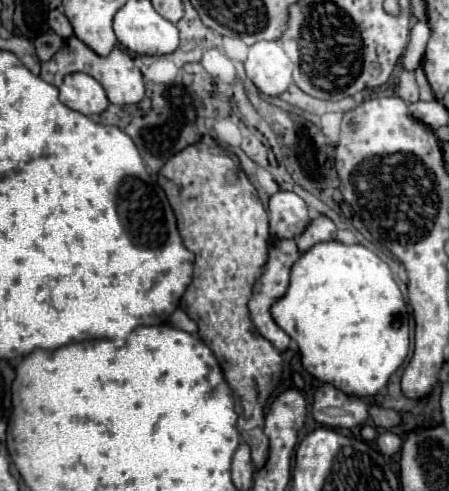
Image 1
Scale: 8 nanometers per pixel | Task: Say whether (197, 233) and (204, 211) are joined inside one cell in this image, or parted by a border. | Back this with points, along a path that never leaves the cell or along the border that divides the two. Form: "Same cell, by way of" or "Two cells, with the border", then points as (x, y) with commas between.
Same cell, by way of (204, 224)

